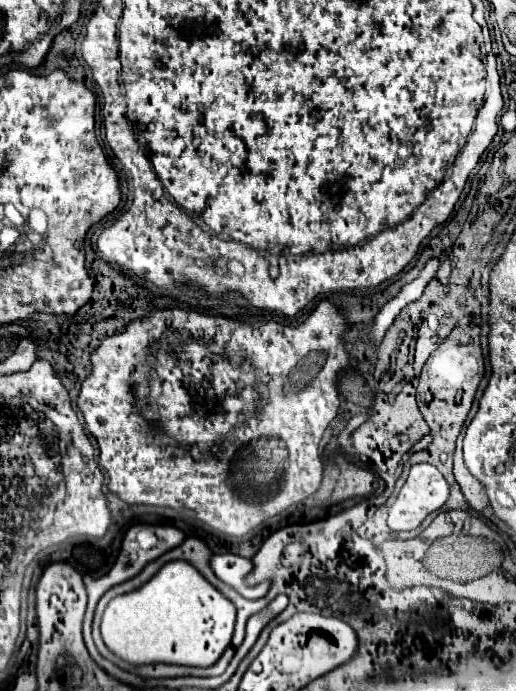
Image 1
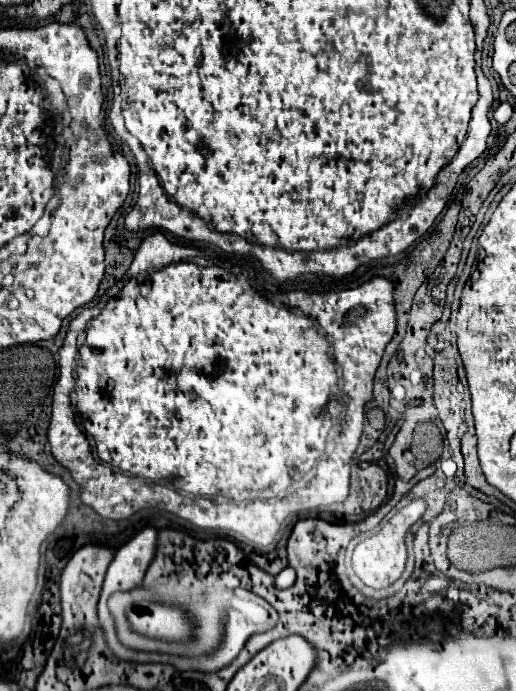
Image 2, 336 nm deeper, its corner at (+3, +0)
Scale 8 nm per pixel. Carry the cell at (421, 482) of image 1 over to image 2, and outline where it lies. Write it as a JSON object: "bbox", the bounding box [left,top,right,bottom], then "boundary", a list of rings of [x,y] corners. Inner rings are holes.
{"bbox":[353,498,427,588],"boundary":[[[425,498],[411,500],[391,520],[387,520],[377,534],[365,538],[363,542],[359,542],[355,546],[355,550],[353,550],[353,570],[367,586],[385,588],[385,586],[389,586],[391,582],[395,582],[401,576],[401,572],[405,568],[405,560],[407,560],[405,558],[407,552],[405,552],[403,538],[405,538],[407,530],[425,514],[425,510],[427,510],[427,500]]]}

